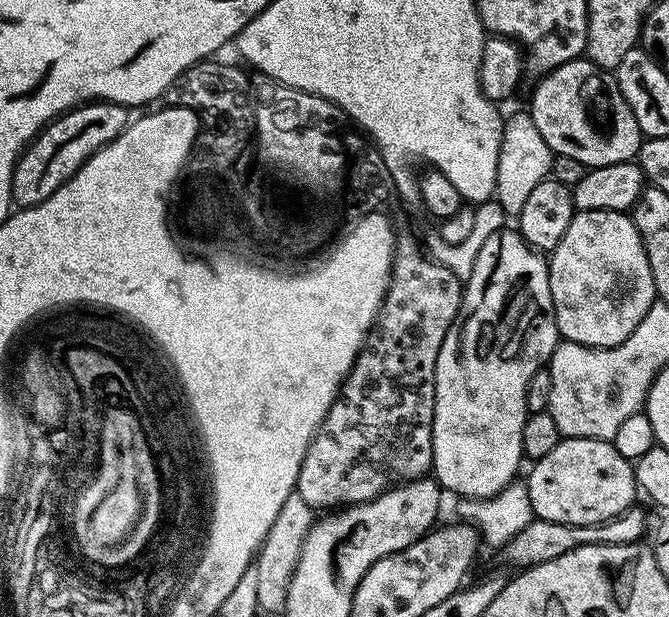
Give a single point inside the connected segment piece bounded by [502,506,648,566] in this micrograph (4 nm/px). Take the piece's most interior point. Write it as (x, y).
(542, 541)

